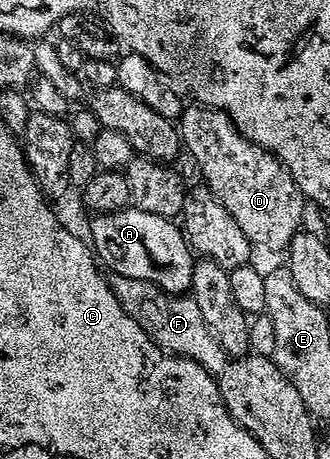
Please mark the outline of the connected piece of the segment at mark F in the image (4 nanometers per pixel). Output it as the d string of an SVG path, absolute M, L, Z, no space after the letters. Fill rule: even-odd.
M112 273L108 278L110 287L115 291L128 317L135 319L161 349L174 356L190 358L216 377L226 369L229 356L218 338L207 327L199 305L195 303L192 296L163 295L161 289L155 284L147 283L143 279L121 276L118 273Z

